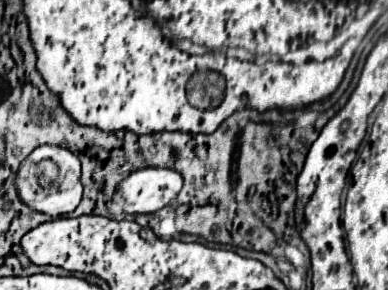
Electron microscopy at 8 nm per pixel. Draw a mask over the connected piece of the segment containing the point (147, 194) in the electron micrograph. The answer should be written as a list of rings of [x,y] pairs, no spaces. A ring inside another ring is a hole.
[[[146,167],[130,173],[114,193],[124,213],[156,213],[182,189],[182,175],[174,169]]]

